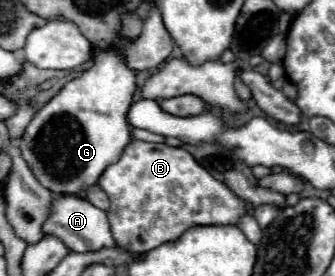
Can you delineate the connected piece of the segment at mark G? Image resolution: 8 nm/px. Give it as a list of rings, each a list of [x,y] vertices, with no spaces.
[[[94,48],[94,66],[82,72],[78,78],[70,80],[44,108],[40,108],[20,140],[22,156],[28,162],[32,174],[36,174],[36,180],[44,188],[52,190],[52,194],[58,196],[72,194],[84,198],[84,190],[88,190],[88,186],[96,186],[100,174],[112,162],[120,160],[124,146],[130,142],[130,126],[126,114],[128,106],[132,106],[134,92],[136,92],[136,72],[124,64],[120,52],[116,48],[112,50]]]

